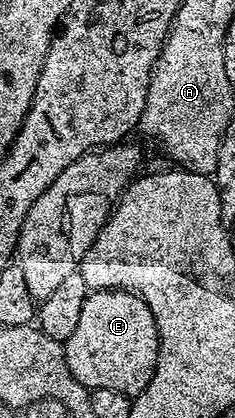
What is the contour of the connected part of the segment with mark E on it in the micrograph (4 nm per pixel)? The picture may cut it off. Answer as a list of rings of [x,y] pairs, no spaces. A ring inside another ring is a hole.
[[[93,290],[86,295],[75,334],[64,341],[63,363],[90,390],[117,390],[136,398],[147,390],[157,369],[161,339],[157,322],[141,296],[124,290]]]

